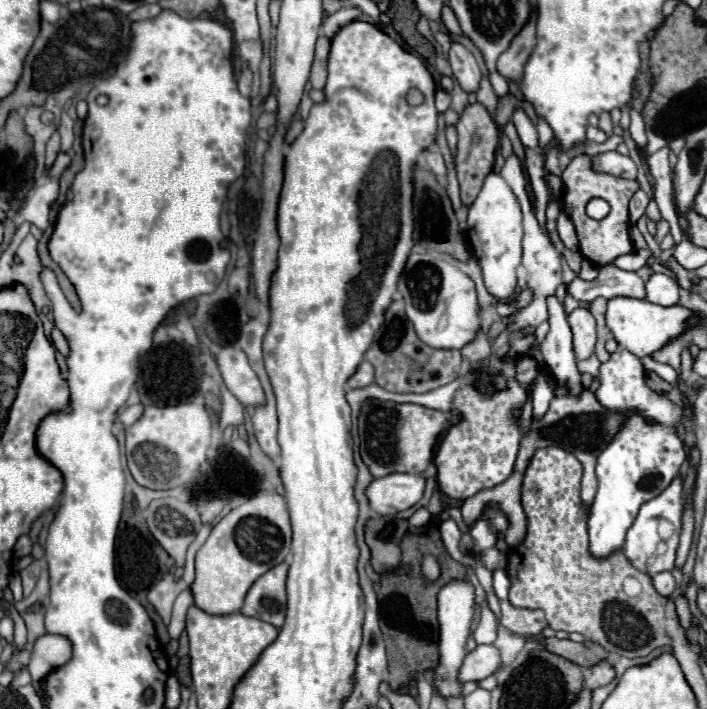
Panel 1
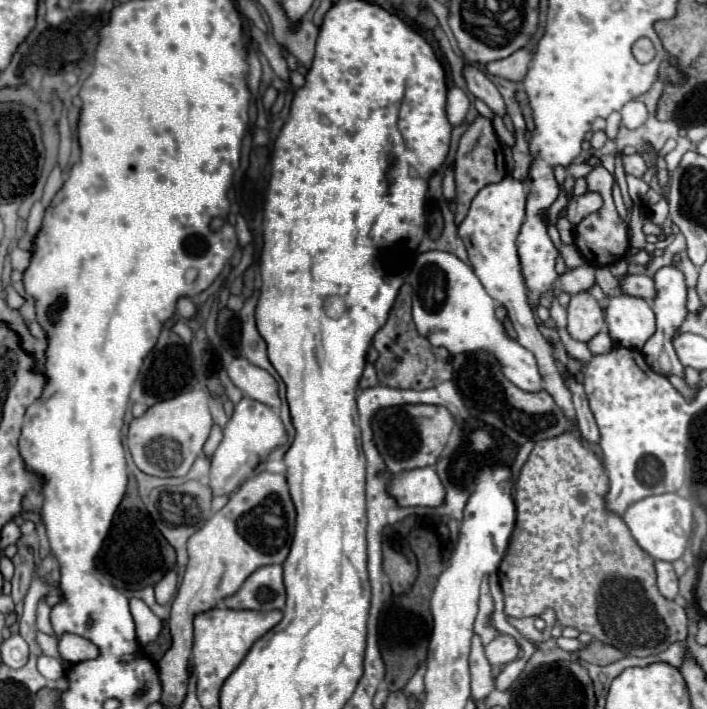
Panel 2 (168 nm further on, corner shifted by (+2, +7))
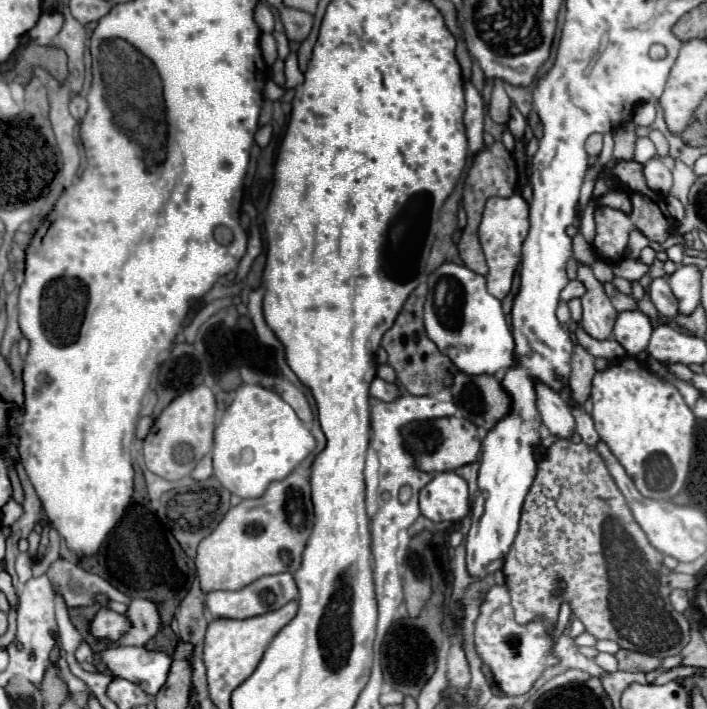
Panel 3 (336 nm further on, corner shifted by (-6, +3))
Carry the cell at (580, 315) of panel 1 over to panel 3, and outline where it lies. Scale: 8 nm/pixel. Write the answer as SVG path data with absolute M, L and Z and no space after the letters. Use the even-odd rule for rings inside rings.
M578 266L578 280L584 284L586 292L582 296L582 328L596 340L612 338L612 328L618 312L614 310L610 298L604 292L602 282L598 282L592 274L592 268Z

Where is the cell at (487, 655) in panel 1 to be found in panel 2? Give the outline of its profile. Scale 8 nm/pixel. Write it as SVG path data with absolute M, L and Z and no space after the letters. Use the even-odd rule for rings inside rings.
M500 634L500 636L496 636L496 638L484 648L484 654L486 654L490 666L496 668L496 676L498 676L500 666L510 664L512 660L516 660L516 656L520 654L520 646L518 646L518 642L516 642L512 636Z

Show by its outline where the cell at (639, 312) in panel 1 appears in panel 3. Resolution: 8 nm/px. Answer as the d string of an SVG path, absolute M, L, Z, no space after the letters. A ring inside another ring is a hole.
M640 310L632 312L620 312L614 324L614 338L622 344L622 348L634 356L642 350L646 350L652 334L652 324L646 314Z

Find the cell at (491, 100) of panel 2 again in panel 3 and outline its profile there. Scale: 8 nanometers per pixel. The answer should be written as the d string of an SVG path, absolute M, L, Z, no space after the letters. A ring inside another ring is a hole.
M512 106L512 116L508 122L508 128L516 140L524 140L524 130L526 130L526 118Z

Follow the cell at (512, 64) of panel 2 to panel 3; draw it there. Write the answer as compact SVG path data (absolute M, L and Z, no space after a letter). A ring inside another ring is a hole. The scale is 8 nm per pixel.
M494 80L494 90L492 90L492 98L490 98L490 106L488 106L488 114L496 124L506 124L510 120L510 98L504 96L504 86L502 80Z

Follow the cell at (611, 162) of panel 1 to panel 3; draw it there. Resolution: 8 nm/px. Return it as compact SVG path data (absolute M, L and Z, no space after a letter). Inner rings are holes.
M652 158L644 164L644 176L648 180L648 186L654 192L668 196L668 192L672 188L672 172L662 164L660 158Z

